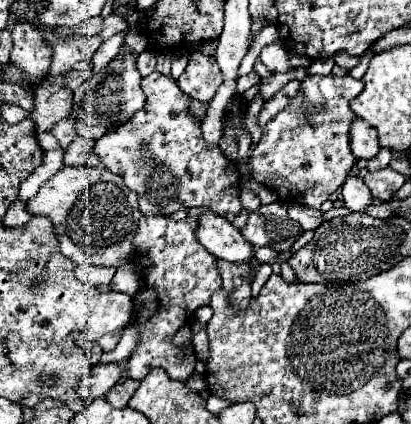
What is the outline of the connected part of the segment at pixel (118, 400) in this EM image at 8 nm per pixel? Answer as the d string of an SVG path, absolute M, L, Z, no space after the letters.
M131 378L121 380L119 384L115 384L115 386L109 390L109 394L105 396L105 400L107 400L111 406L115 406L115 408L123 408L123 406L127 406L129 398L133 396L133 392L135 392L137 388L139 388L139 382L137 382L137 380L131 380Z

